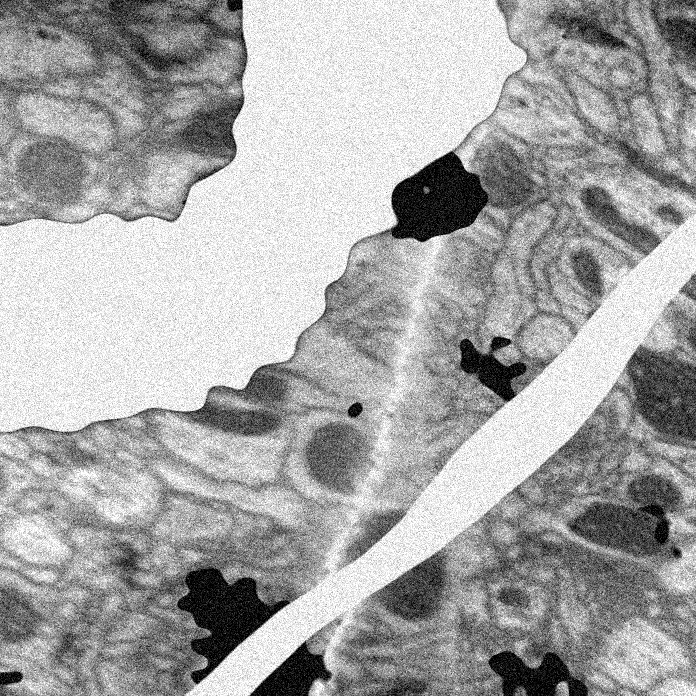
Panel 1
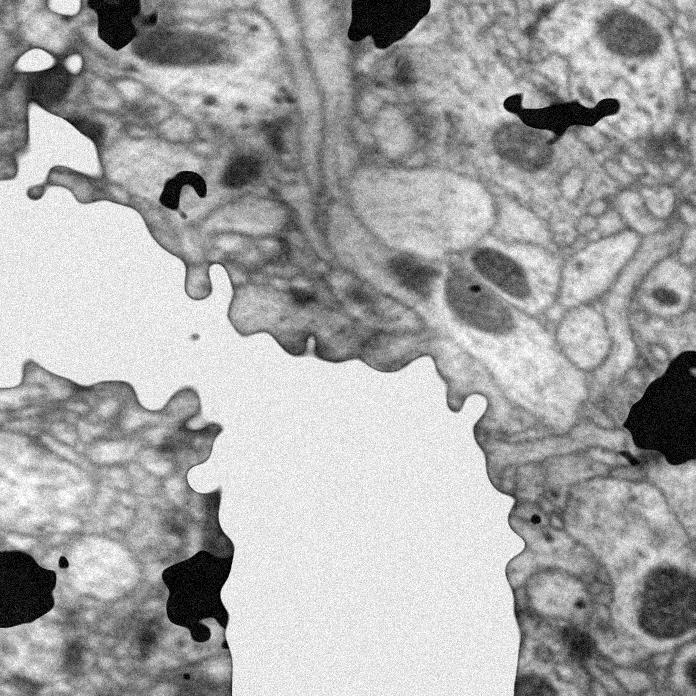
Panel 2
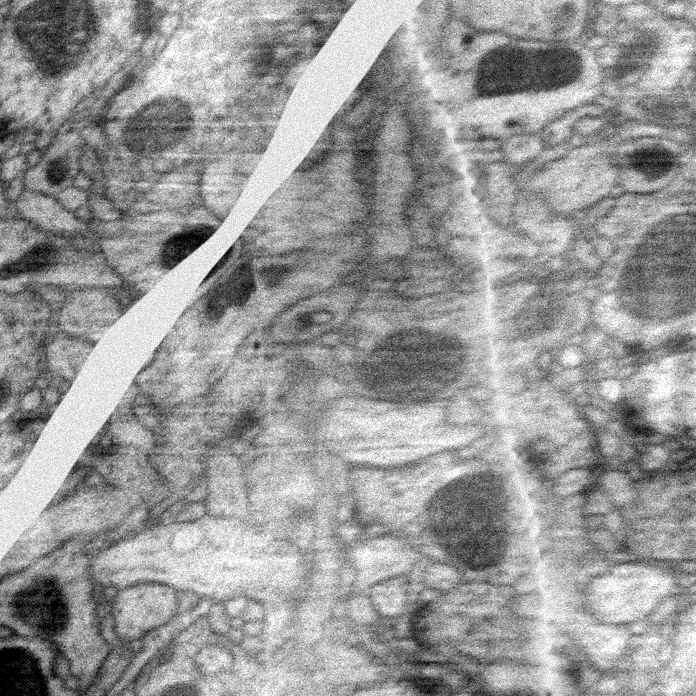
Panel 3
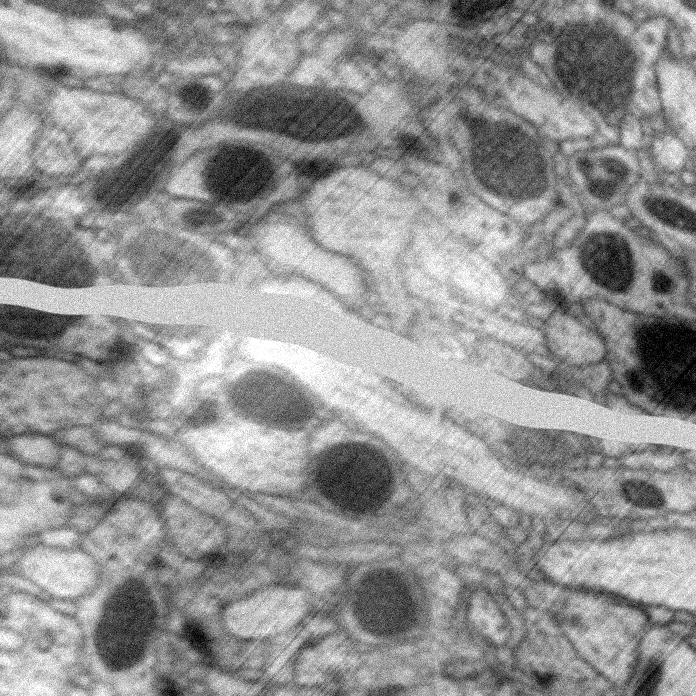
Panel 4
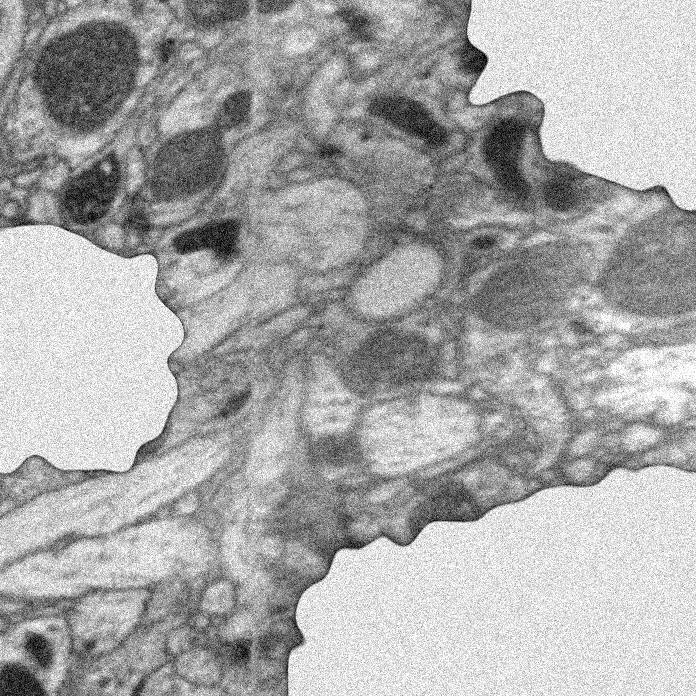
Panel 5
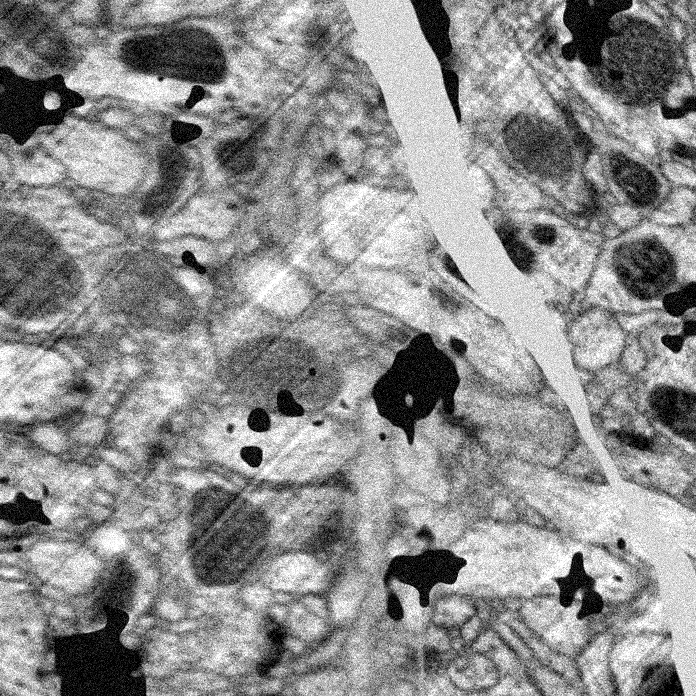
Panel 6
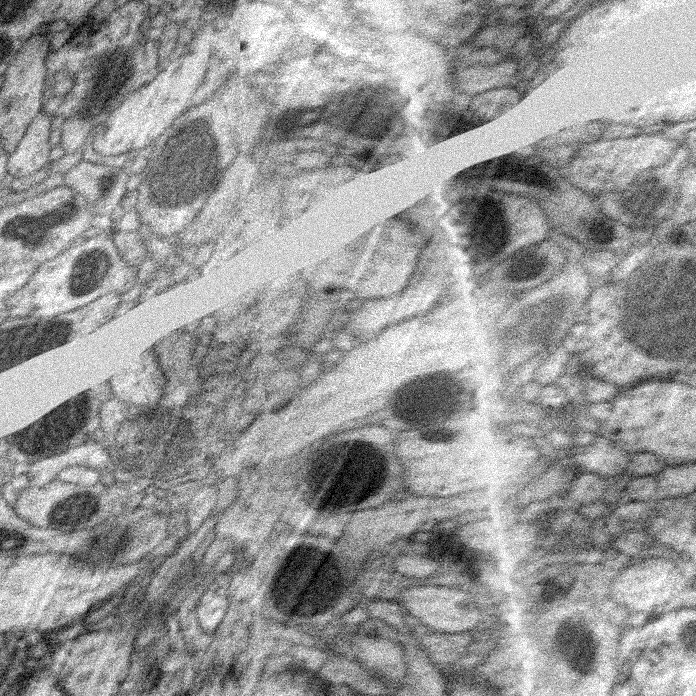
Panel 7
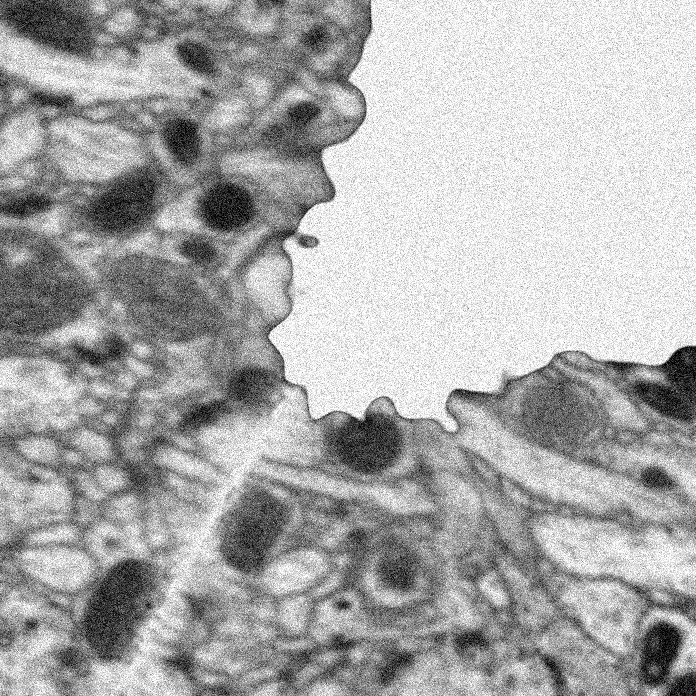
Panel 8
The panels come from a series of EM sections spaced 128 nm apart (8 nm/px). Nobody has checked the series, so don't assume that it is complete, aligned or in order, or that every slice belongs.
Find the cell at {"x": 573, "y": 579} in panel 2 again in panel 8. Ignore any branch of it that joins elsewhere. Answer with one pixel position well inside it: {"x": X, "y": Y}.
{"x": 610, "y": 611}

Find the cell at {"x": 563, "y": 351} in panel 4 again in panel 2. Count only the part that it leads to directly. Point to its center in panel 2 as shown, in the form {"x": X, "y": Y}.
{"x": 584, "y": 337}

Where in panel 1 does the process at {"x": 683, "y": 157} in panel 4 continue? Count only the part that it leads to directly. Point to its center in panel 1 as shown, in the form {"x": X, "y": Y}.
{"x": 648, "y": 131}

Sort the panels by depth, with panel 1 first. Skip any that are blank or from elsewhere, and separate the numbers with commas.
1, 7, 4, 8, 5, 6, 3, 2

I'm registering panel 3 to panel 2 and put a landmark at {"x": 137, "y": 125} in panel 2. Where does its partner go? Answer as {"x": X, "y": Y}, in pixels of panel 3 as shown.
{"x": 574, "y": 147}

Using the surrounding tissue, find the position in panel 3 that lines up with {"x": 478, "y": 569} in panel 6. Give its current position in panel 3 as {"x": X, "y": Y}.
{"x": 216, "y": 564}

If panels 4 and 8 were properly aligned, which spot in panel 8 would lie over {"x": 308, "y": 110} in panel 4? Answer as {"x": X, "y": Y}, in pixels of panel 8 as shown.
{"x": 296, "y": 139}

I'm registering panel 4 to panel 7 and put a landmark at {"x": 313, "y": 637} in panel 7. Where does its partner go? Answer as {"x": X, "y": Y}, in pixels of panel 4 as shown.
{"x": 378, "y": 662}

